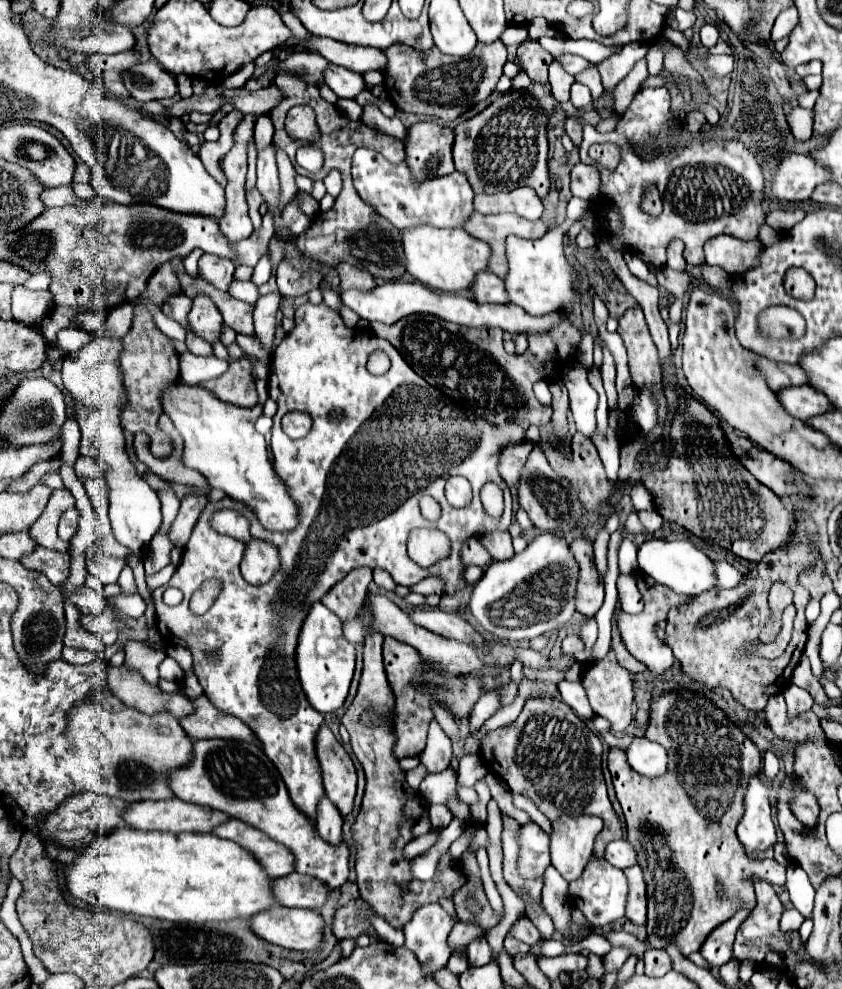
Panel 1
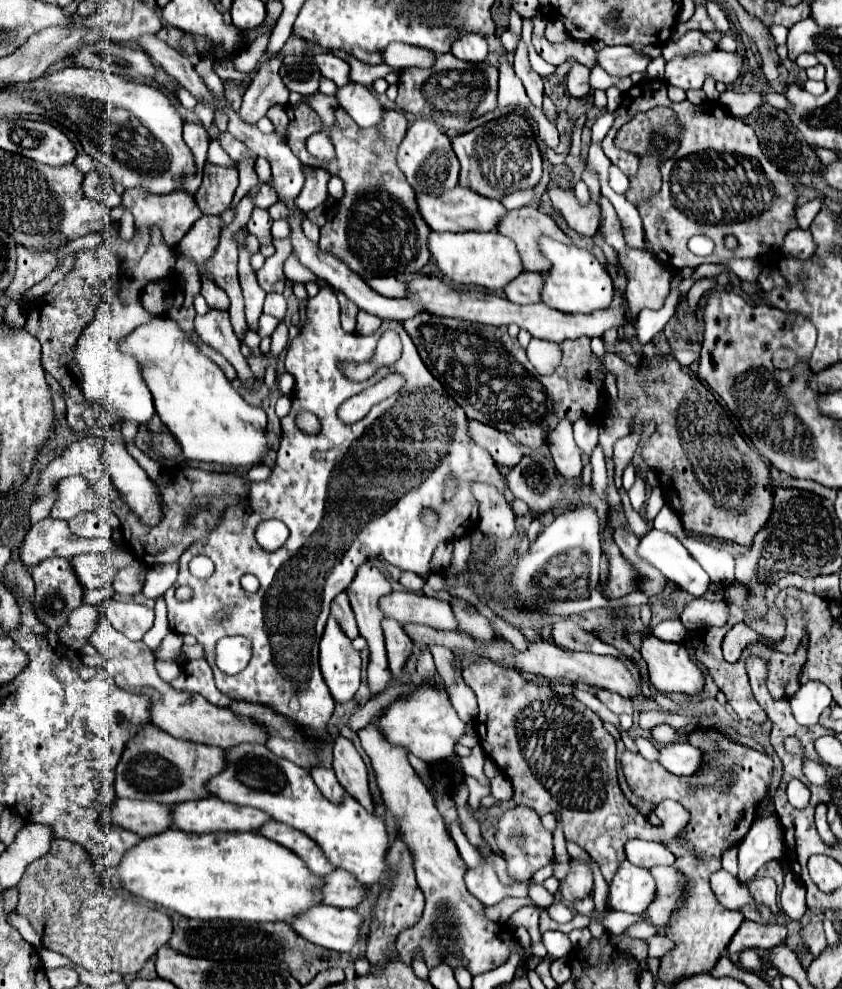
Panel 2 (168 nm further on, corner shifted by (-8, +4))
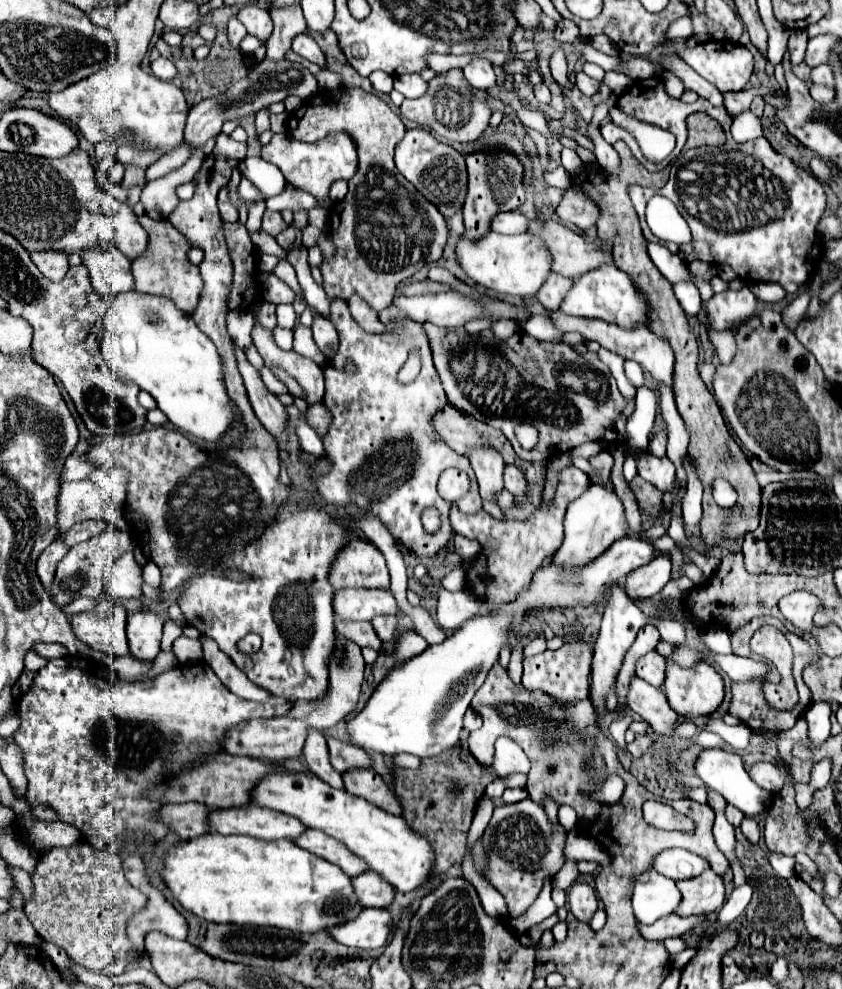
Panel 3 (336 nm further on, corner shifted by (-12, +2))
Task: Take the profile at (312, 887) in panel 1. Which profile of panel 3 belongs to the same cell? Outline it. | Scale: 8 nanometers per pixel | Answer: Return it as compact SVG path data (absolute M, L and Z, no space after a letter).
M374 870L356 876L354 890L364 908L388 908L394 900L394 888Z

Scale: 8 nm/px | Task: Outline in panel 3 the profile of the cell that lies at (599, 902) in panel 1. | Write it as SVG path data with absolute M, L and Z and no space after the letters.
M656 870L640 876L632 894L634 914L642 924L654 924L658 918L674 914L680 900L682 894L676 888L676 882Z

